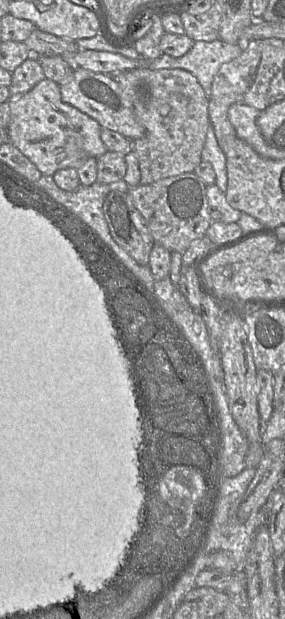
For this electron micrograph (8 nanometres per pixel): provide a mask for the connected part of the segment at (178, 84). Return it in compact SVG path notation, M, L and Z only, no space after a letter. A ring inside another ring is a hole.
M134 68L121 73L106 74L111 75L119 83L132 104L135 116L145 128L143 137L131 140L132 150L138 156L140 183L151 184L167 177L194 173L194 169L202 161L201 153L209 128L208 97L197 79L183 69Z

